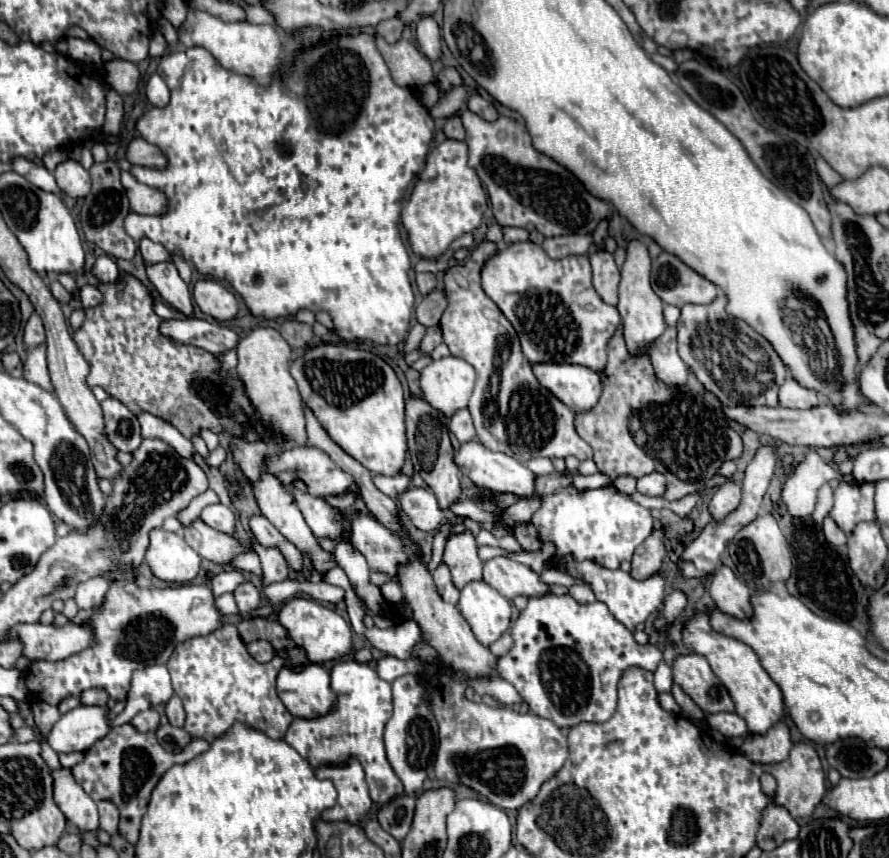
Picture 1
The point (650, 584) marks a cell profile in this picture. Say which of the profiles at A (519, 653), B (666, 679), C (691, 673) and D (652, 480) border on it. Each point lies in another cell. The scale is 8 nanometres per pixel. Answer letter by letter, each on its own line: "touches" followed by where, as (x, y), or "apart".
A: touches (613, 615)
B: apart
C: apart
D: apart

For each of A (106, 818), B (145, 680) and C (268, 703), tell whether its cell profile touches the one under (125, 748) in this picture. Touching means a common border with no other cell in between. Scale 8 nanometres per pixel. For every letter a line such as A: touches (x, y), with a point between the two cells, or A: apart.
A: touches (116, 807)
B: touches (122, 724)
C: touches (202, 738)

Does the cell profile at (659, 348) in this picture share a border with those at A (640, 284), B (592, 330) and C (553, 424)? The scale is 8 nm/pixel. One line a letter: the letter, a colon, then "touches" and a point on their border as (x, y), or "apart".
A: touches (657, 339)
B: apart
C: apart

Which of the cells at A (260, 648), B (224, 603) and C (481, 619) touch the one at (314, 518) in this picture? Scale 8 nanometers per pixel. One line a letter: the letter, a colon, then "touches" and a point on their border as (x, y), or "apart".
A: apart
B: apart
C: apart

